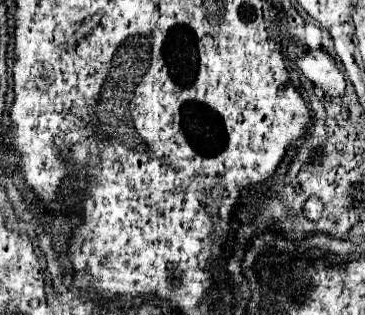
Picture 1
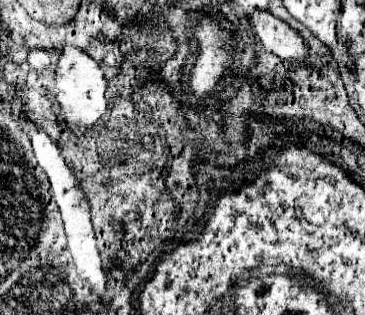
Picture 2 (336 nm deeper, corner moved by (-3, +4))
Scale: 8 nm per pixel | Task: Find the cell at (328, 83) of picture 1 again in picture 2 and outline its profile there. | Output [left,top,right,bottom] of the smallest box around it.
[250,11,310,61]

